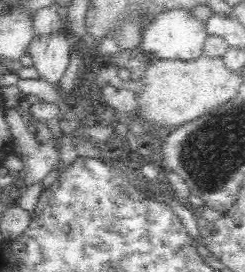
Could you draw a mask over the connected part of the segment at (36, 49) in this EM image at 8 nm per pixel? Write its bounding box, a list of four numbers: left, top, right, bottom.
[27,33,72,85]

